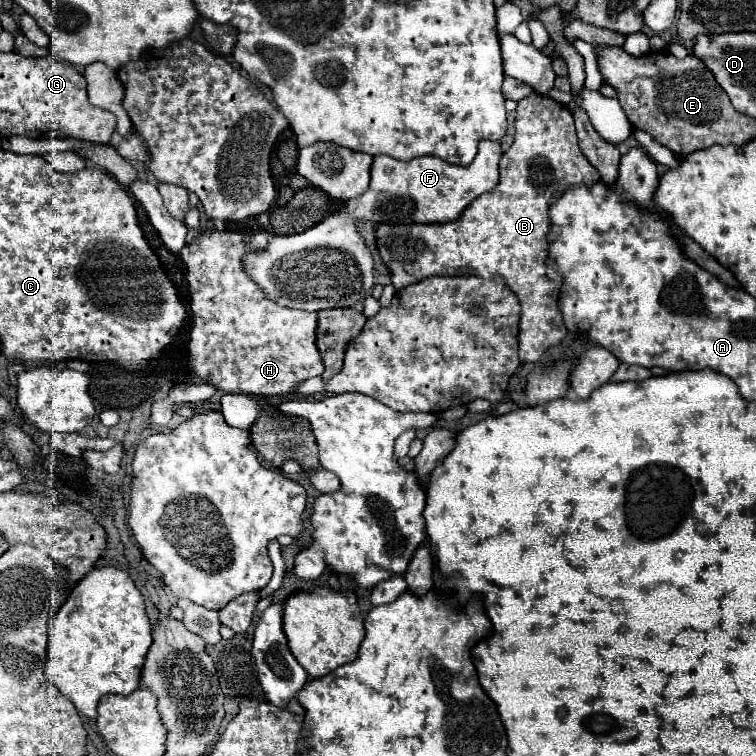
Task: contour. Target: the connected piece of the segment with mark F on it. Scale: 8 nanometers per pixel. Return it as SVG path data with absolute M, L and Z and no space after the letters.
M479 140L479 152L469 166L451 166L435 156L421 156L409 162L391 156L375 156L371 164L371 186L365 194L347 202L347 216L371 224L431 224L457 220L469 202L497 186L499 160L501 142L495 140Z

